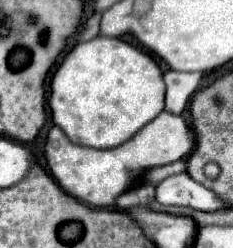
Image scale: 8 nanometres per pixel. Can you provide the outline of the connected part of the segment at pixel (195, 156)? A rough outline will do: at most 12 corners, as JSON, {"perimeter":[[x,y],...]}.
{"perimeter":[[193,151],[187,159],[187,173],[201,183],[203,155]]}

